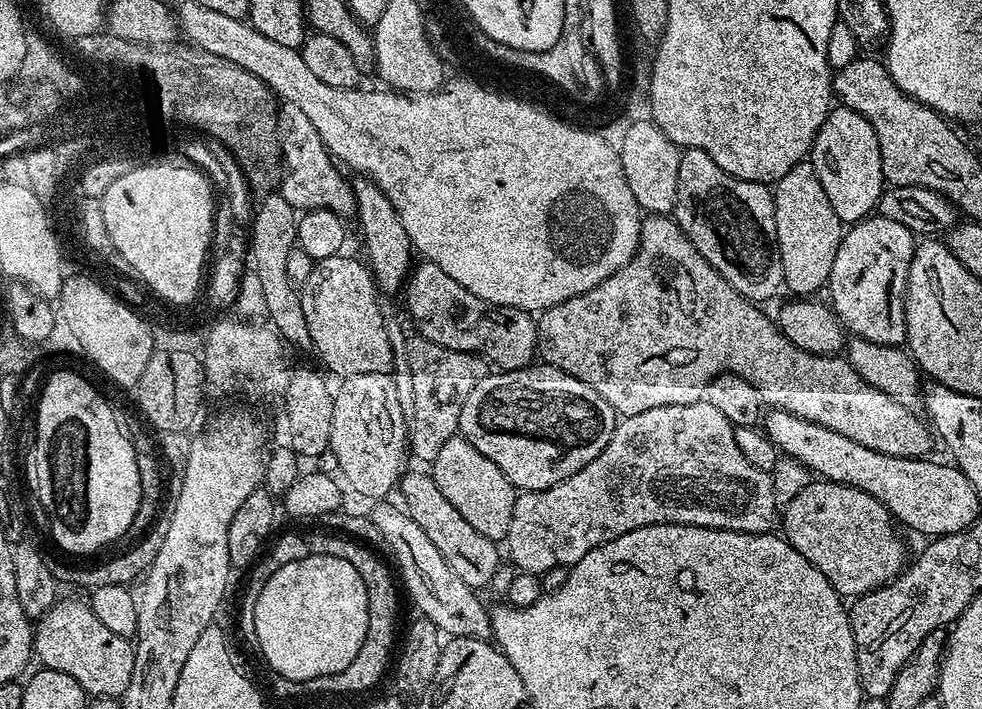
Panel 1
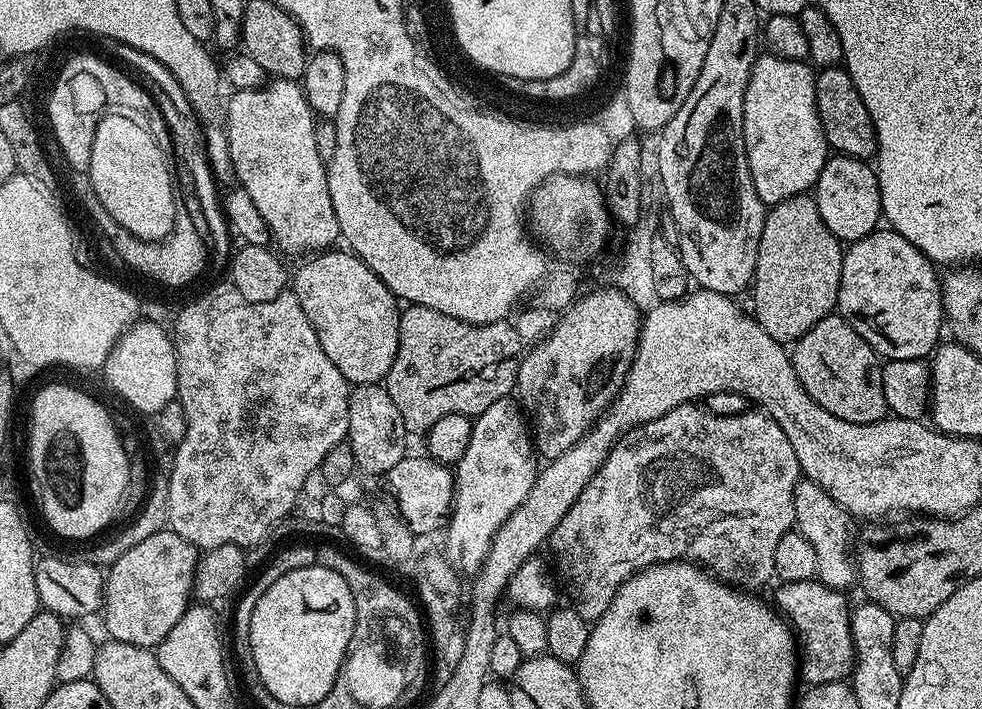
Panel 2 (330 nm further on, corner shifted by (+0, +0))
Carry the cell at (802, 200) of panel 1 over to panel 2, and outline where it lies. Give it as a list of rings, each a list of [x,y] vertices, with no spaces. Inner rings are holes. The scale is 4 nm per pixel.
[[[811,195],[786,198],[765,211],[762,238],[758,242],[758,262],[752,276],[750,293],[752,292],[751,311],[762,330],[770,334],[770,338],[781,342],[795,342],[818,322],[822,322],[822,318],[837,311],[836,299],[842,278],[844,253],[842,241],[830,234],[830,226],[822,222],[822,214],[818,214],[818,206]]]

